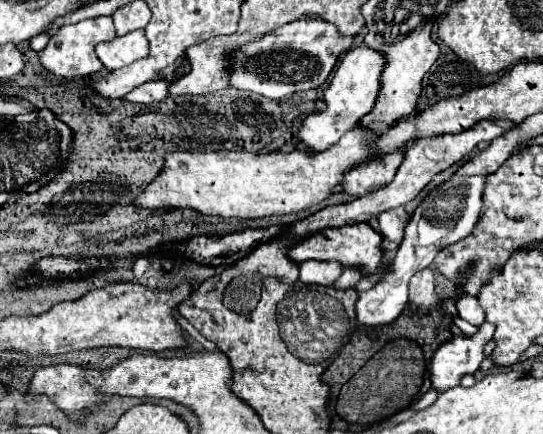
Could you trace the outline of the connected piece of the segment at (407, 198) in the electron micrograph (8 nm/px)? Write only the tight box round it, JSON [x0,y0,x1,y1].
[289,120,515,242]

